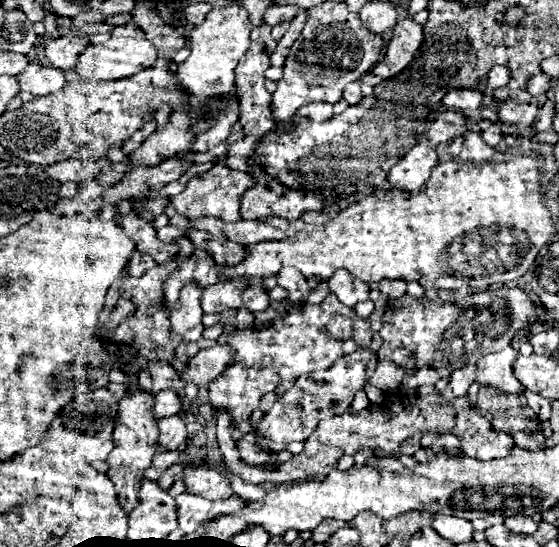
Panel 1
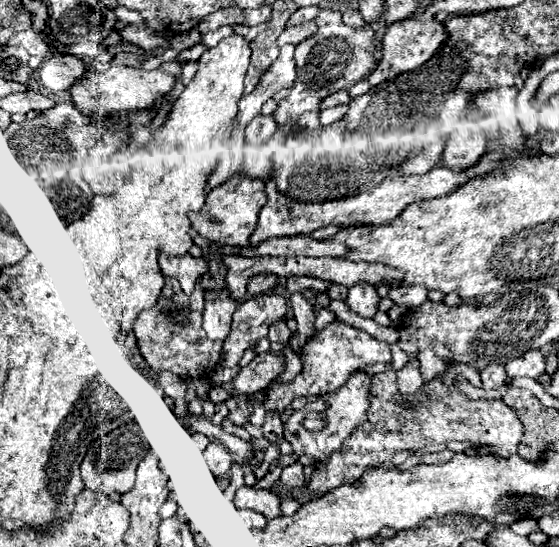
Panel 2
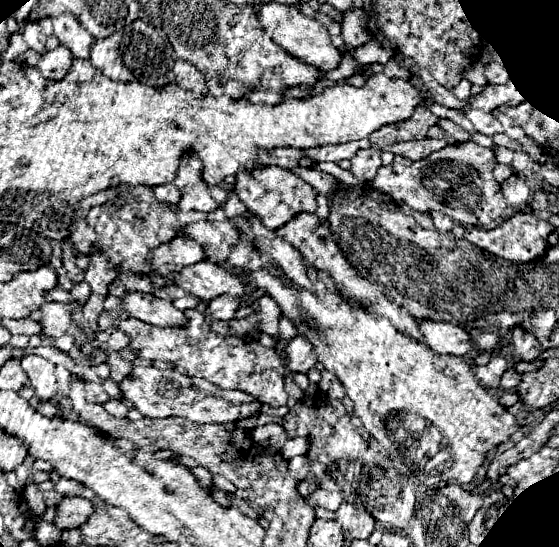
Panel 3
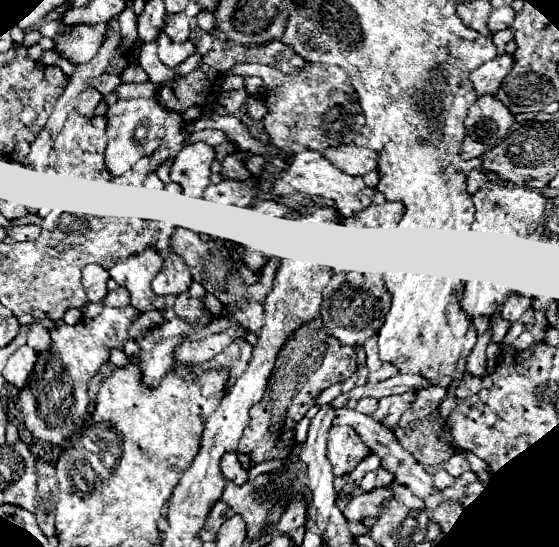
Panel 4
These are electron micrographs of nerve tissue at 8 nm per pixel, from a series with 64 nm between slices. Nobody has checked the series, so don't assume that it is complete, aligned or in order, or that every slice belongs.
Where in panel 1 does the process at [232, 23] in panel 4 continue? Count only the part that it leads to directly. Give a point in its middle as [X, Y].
[84, 426]

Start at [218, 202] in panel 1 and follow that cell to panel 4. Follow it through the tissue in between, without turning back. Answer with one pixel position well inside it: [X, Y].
[353, 305]

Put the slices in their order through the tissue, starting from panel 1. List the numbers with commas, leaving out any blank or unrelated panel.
1, 3, 2, 4

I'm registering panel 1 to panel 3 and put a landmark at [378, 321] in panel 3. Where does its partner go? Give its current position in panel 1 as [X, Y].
[374, 207]

